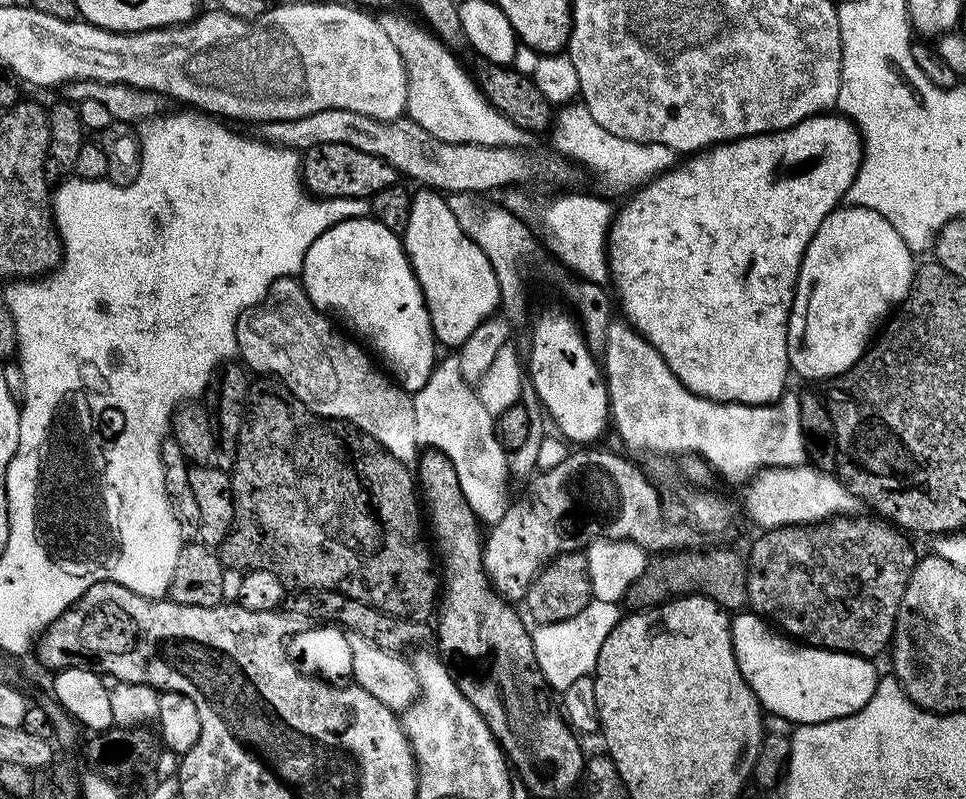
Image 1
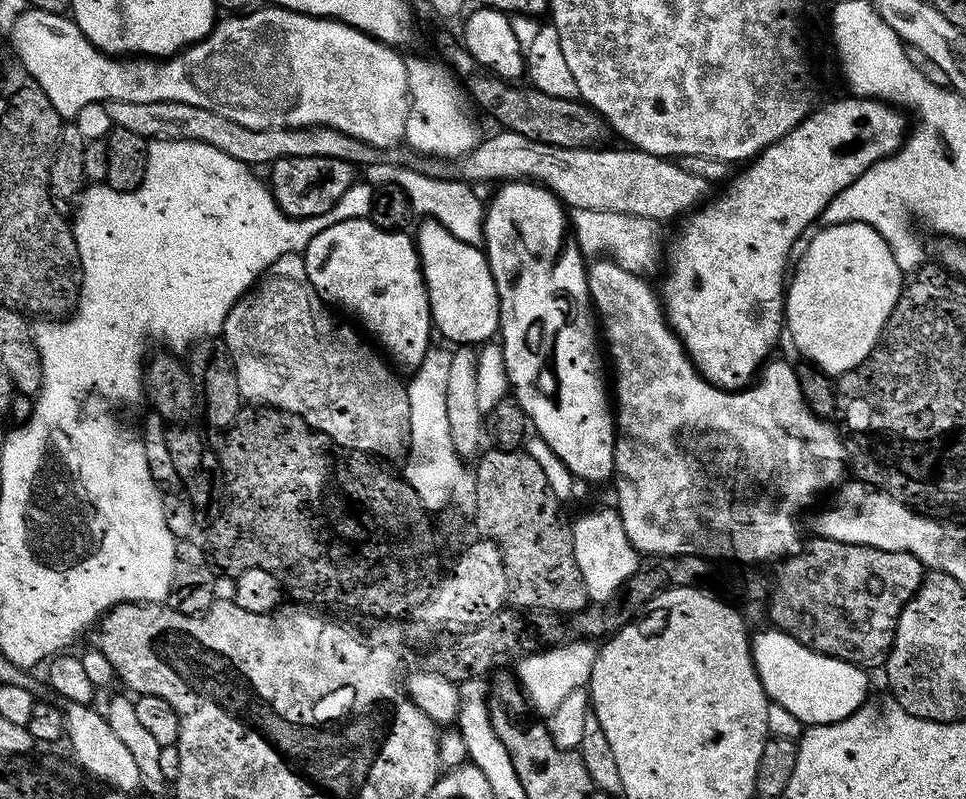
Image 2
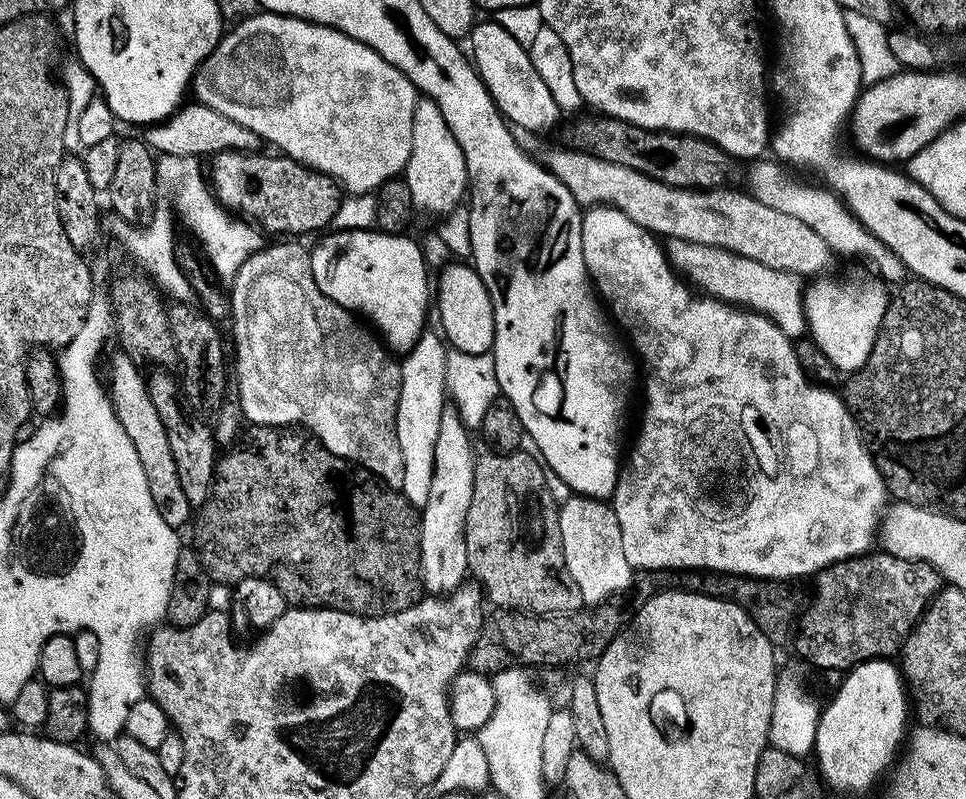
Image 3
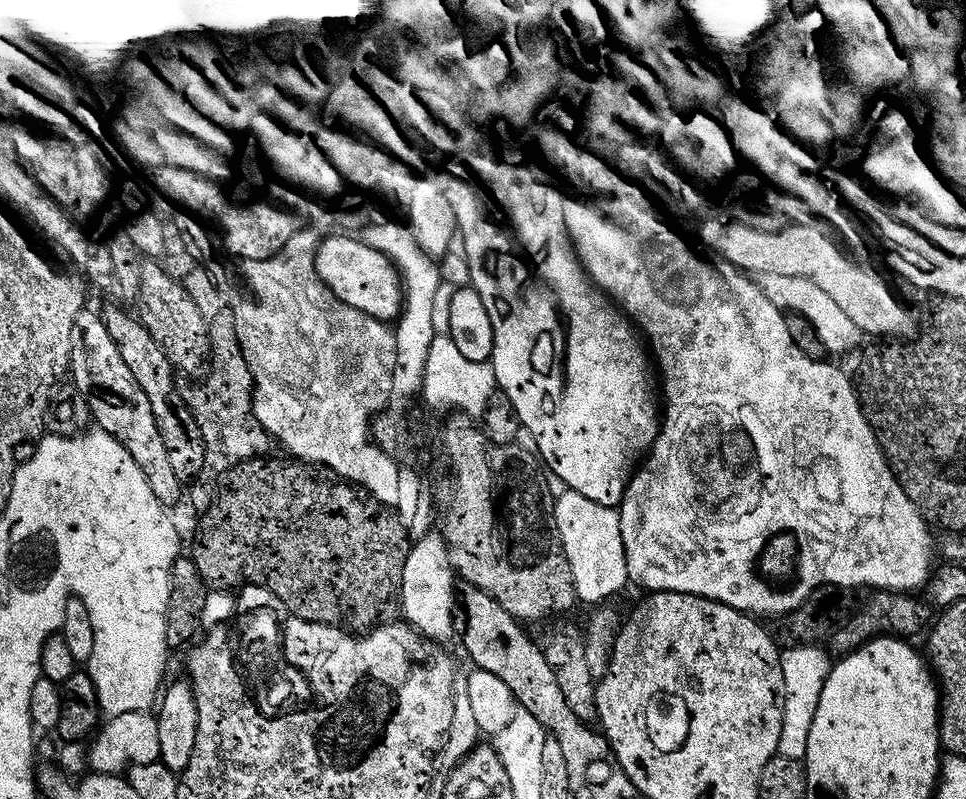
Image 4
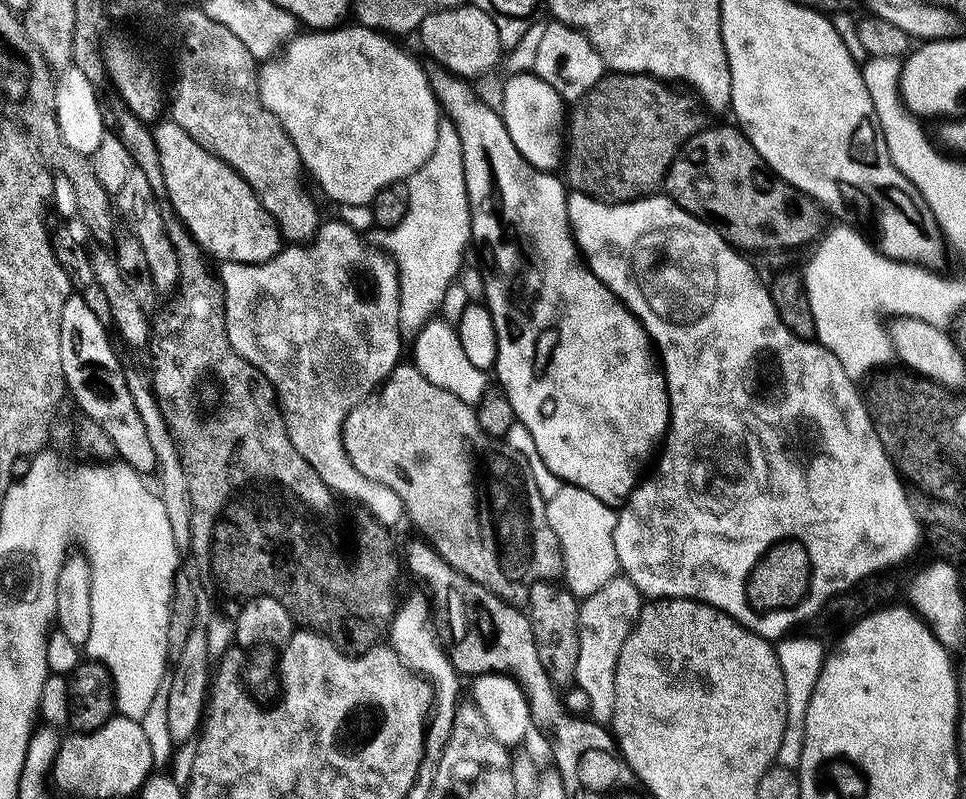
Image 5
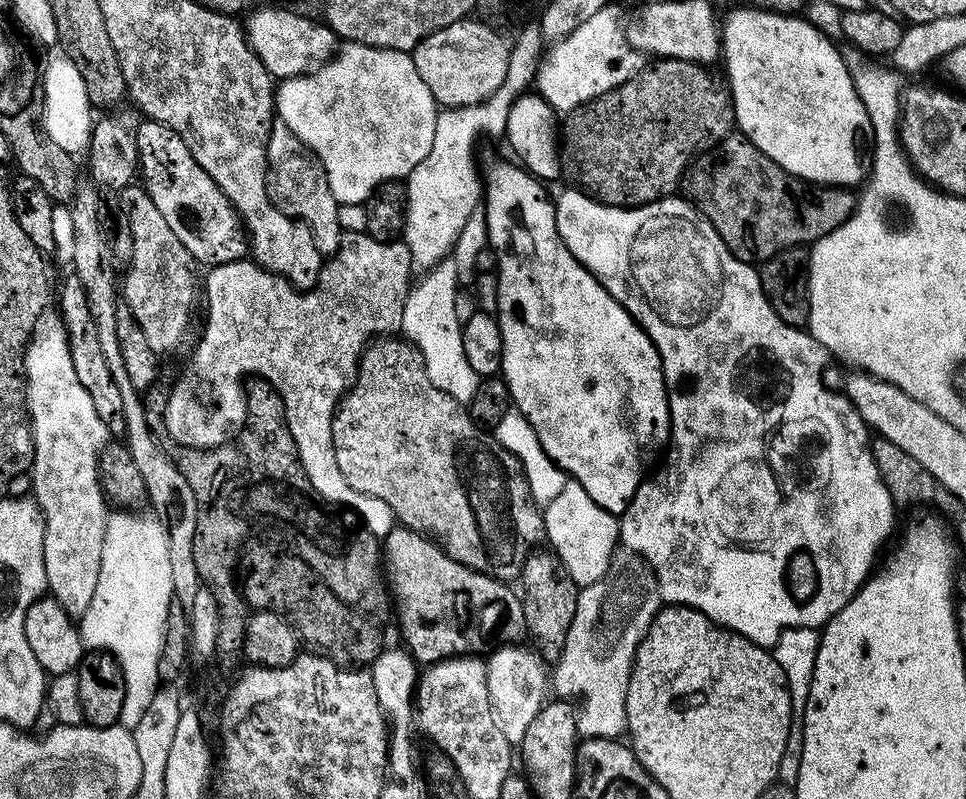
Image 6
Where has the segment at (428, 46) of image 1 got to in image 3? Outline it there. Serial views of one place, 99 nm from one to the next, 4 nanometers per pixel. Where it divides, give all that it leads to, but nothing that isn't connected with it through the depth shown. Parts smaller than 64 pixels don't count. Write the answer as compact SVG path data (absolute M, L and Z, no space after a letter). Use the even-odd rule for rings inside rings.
M417 99L412 119L412 149L408 164L402 173L403 183L411 197L411 203L424 212L448 214L465 199L468 186L468 171L462 154L462 146L450 134L442 110L432 100Z

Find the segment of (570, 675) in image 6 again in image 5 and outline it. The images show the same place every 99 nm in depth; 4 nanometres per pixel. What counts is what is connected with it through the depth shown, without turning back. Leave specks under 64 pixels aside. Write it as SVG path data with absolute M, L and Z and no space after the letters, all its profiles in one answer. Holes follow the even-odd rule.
M618 574L602 590L583 597L580 604L580 629L578 630L578 666L575 687L590 694L590 716L597 722L611 721L614 714L614 674L618 666L618 654L622 642L632 633L640 612L646 603L645 597L627 576Z

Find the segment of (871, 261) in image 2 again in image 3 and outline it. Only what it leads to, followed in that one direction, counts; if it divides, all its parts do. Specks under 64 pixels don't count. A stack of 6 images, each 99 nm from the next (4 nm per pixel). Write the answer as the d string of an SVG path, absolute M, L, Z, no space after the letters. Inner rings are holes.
M816 278L804 290L804 319L814 343L830 358L840 374L858 371L867 362L875 336L884 327L883 316L888 309L889 293L880 282L857 287L839 284L836 280Z

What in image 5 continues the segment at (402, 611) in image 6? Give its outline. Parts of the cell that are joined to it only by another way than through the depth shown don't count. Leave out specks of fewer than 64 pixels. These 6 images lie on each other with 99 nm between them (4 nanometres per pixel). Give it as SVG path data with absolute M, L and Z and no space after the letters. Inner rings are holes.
M415 538L405 546L402 560L408 563L407 571L412 571L418 579L424 580L427 595L430 597L431 607L435 612L434 629L439 637L440 643L448 653L448 661L456 668L457 673L464 678L475 678L485 674L504 674L511 676L519 684L520 689L524 691L524 697L528 700L530 710L534 714L559 714L565 711L564 702L557 685L552 683L552 679L546 674L542 662L538 659L538 652L534 652L534 630L530 630L527 611L521 610L515 604L509 604L508 601L495 596L490 590L483 588L478 590L479 583L466 582L466 577L458 570L450 567L439 554L436 553L433 545L425 542L423 539ZM450 588L464 596L468 600L480 598L480 630L464 628L454 622L452 616L452 634L448 632L446 626L446 592L450 596ZM488 624L490 632L488 632ZM460 644L460 648L456 648ZM468 676L468 677L467 677ZM558 692L558 693L556 693Z

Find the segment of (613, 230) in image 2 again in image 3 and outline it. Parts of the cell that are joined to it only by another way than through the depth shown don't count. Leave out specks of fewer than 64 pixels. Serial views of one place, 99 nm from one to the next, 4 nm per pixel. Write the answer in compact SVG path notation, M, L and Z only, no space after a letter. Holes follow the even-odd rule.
M668 240L666 255L673 269L703 293L715 296L717 300L727 300L730 304L761 312L763 316L770 317L776 323L778 330L782 330L782 334L790 338L800 338L805 335L804 290L806 284L798 274L762 266L762 262L754 258L746 258L742 254L725 248L685 240Z

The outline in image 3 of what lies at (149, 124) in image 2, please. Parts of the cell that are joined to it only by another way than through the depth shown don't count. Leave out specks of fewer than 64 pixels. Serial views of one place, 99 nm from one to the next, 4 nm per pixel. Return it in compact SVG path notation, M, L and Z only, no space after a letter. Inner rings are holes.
M199 102L181 104L171 116L167 116L159 124L145 127L143 132L144 143L152 149L153 153L160 156L211 158L217 152L256 154L262 147L261 138L258 134L254 134L254 130L246 130L246 126L238 126L234 118L226 118L226 114L218 114L218 110L210 110L210 106Z

